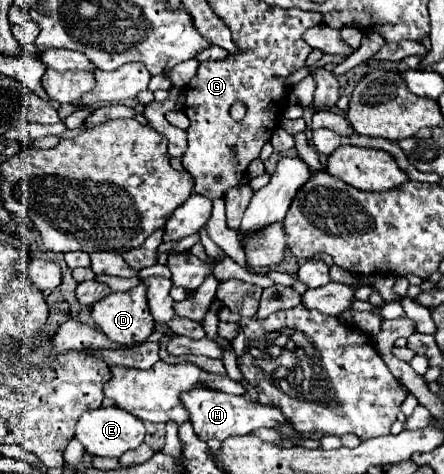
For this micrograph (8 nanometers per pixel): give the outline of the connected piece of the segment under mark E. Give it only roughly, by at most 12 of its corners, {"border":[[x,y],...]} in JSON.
{"border":[[117,408],[85,412],[75,438],[91,456],[119,458],[145,438]]}

